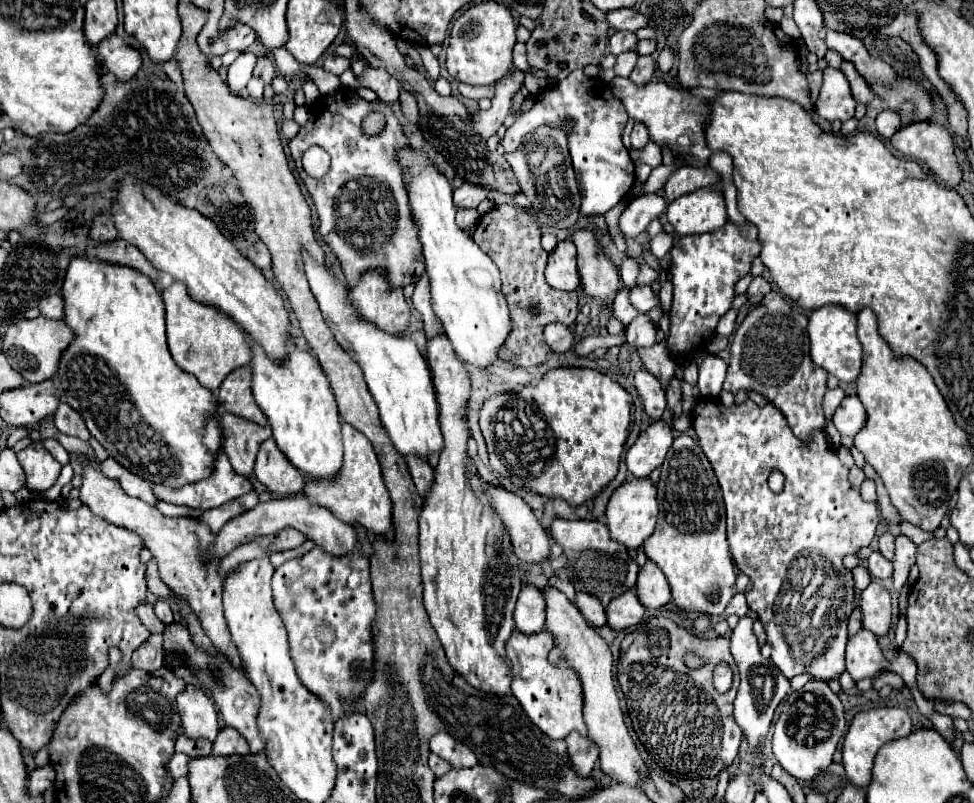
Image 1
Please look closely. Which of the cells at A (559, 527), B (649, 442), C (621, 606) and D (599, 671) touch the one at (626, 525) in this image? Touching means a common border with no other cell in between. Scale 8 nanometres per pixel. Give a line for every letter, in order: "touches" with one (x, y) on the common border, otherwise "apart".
A: touches (613, 537)
B: touches (639, 477)
C: apart
D: apart

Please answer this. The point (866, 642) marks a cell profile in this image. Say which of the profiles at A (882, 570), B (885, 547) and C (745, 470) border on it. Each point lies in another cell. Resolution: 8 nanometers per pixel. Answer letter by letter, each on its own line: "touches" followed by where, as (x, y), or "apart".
A: apart
B: apart
C: touches (845, 653)

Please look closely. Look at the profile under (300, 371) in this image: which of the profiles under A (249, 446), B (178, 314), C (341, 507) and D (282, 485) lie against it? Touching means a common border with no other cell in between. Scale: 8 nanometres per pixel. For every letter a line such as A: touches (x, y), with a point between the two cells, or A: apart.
A: touches (271, 428)
B: touches (251, 353)
C: touches (342, 460)
D: touches (288, 459)

